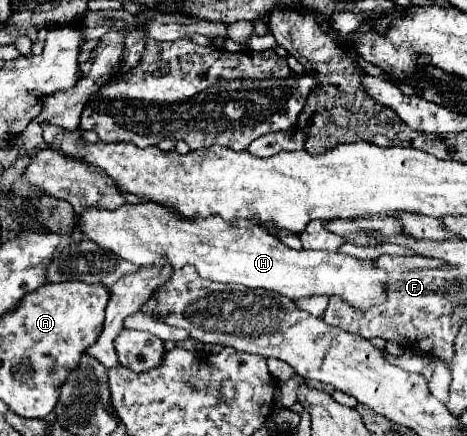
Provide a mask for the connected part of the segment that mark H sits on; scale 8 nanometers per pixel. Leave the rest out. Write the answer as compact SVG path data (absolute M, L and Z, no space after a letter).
M149 201L123 205L115 211L83 211L79 221L87 239L139 267L163 267L169 263L173 269L181 269L193 265L209 281L241 283L251 289L263 287L293 301L313 295L341 297L357 311L367 311L387 301L387 271L377 267L373 259L357 259L333 251L295 251L271 237L265 227L231 227L219 215L211 219L179 219L167 207Z

